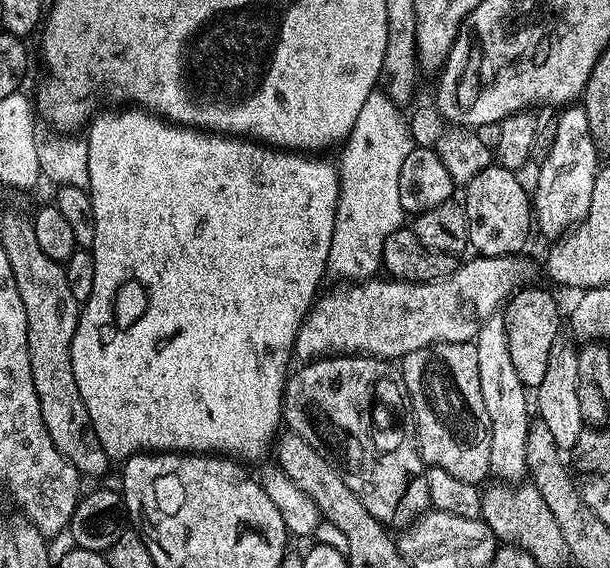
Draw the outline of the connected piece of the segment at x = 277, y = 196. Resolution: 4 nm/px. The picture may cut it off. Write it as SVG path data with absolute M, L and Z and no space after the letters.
M144 109L129 110L133 111L94 114L87 123L90 169L87 190L95 209L95 241L91 248L95 261L95 289L91 289L91 297L79 311L75 337L71 341L71 369L90 414L91 425L99 437L99 444L113 461L159 451L228 453L242 457L252 451L265 451L268 447L270 450L279 435L277 426L283 423L289 355L291 359L301 322L318 298L317 286L321 278L327 275L341 184L338 164L321 159L325 157L310 157L244 137L183 127Z

